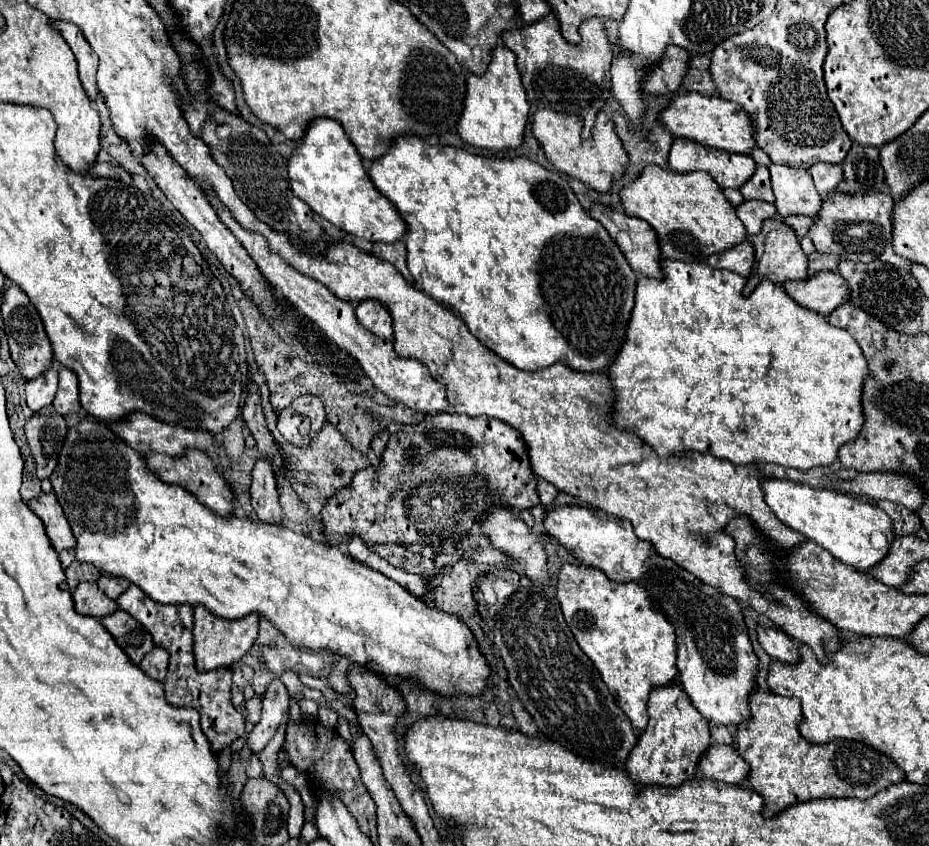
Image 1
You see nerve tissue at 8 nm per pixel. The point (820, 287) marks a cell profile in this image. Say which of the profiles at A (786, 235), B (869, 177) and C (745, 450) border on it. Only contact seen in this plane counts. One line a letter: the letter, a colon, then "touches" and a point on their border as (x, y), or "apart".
A: touches (794, 279)
B: apart
C: touches (802, 305)

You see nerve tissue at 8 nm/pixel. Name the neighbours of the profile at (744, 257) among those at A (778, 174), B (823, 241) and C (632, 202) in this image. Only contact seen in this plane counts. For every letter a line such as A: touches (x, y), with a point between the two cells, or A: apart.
A: apart
B: apart
C: touches (732, 247)

